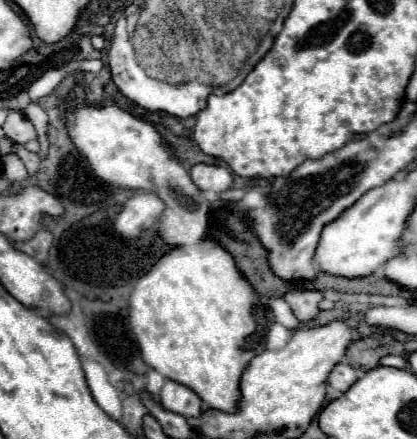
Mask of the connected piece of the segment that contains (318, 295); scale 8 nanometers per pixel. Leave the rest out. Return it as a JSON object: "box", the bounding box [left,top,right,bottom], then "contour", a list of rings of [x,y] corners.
{"box":[285,290,323,322],"contour":[[[291,290],[285,294],[285,300],[293,308],[295,316],[301,322],[309,322],[319,316],[319,302],[323,300],[323,292],[317,290]]]}

